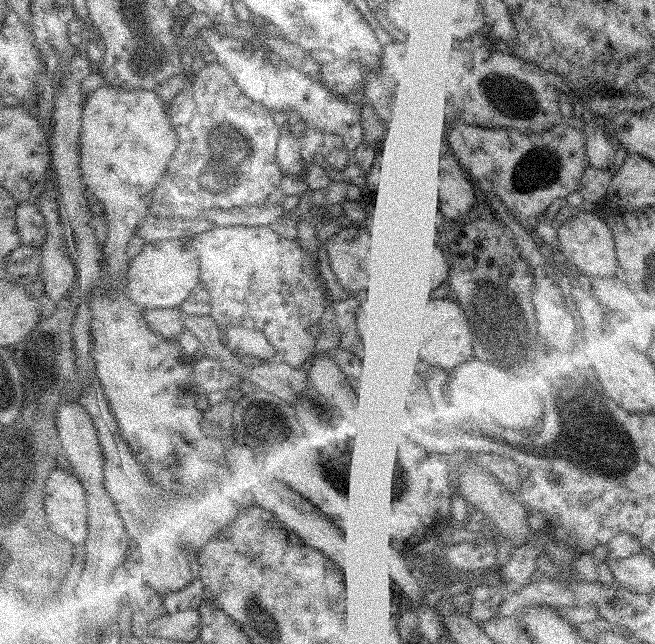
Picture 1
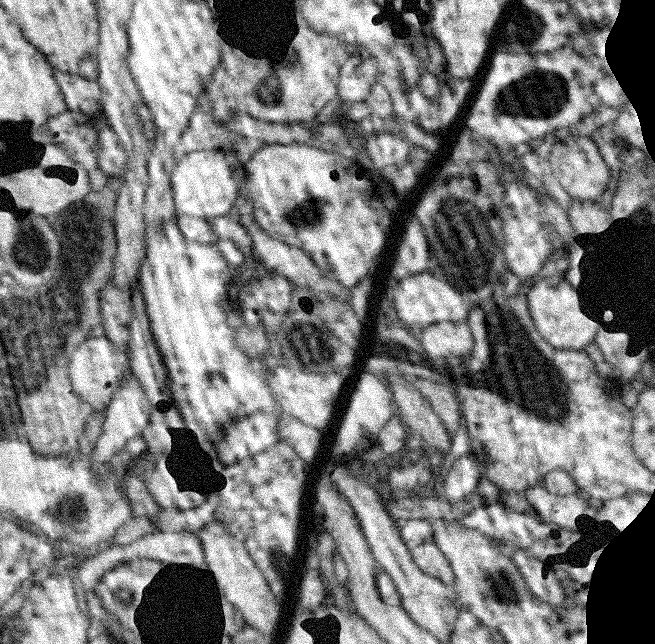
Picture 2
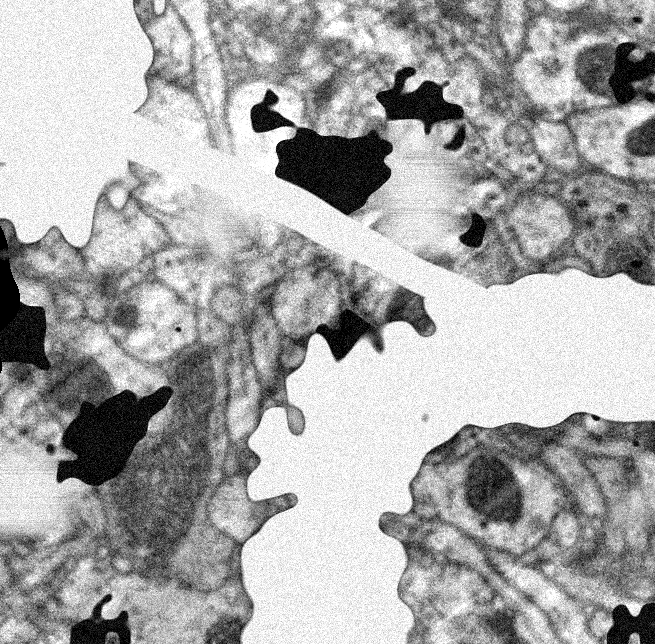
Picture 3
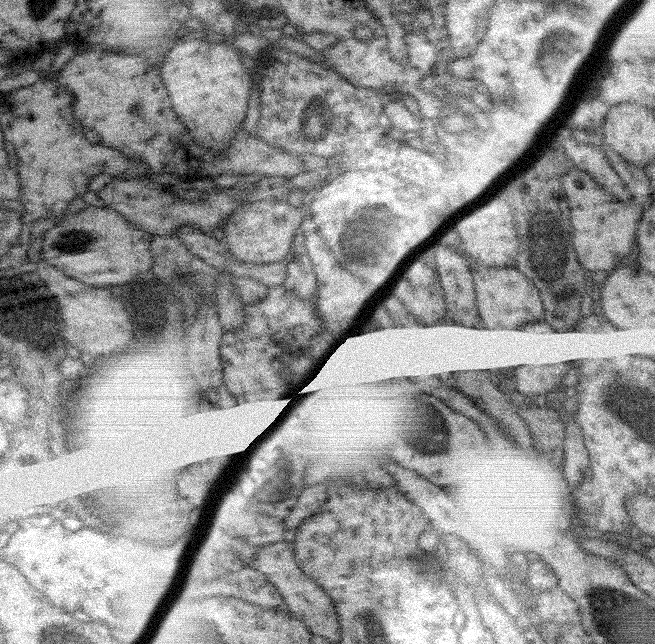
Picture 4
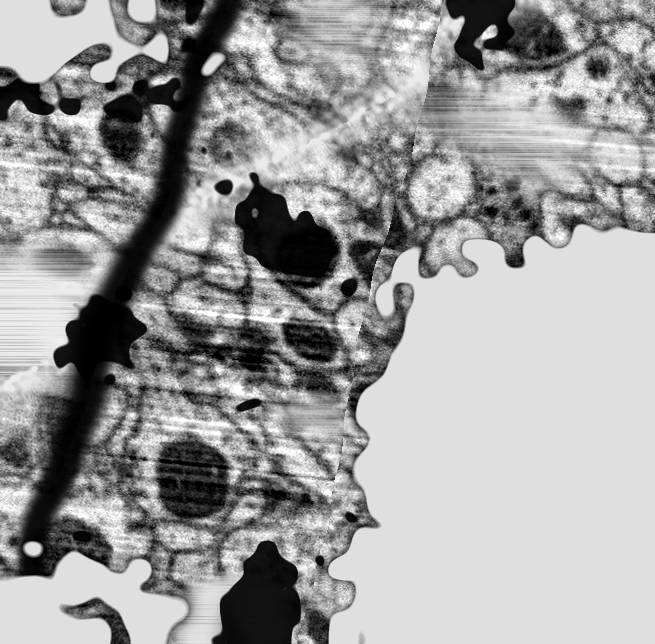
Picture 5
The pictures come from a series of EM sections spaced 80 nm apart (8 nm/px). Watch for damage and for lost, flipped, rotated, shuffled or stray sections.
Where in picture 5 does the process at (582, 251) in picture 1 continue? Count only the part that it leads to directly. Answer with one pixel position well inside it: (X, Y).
(618, 156)

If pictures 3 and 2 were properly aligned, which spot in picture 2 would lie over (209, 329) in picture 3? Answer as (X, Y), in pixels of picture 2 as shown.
(100, 190)

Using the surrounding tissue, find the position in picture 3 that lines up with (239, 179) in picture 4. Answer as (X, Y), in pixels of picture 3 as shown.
(279, 247)

